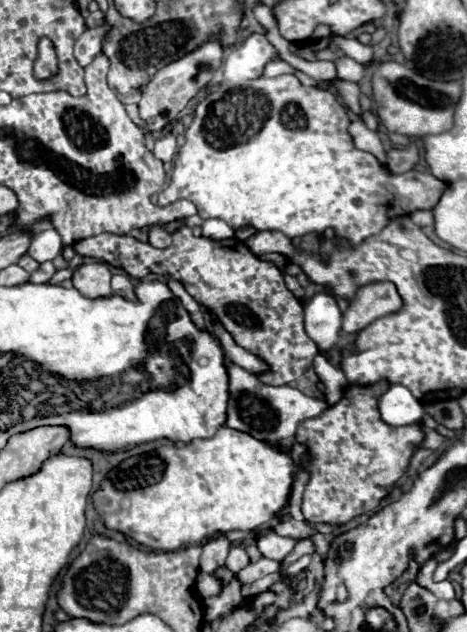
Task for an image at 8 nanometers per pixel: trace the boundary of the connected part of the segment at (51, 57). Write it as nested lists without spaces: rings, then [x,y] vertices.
[[[40,39],[40,45],[38,45],[38,59],[36,59],[36,69],[38,71],[38,77],[40,79],[48,79],[50,75],[56,73],[56,53],[54,53],[54,47],[52,47],[52,41],[50,39]]]

